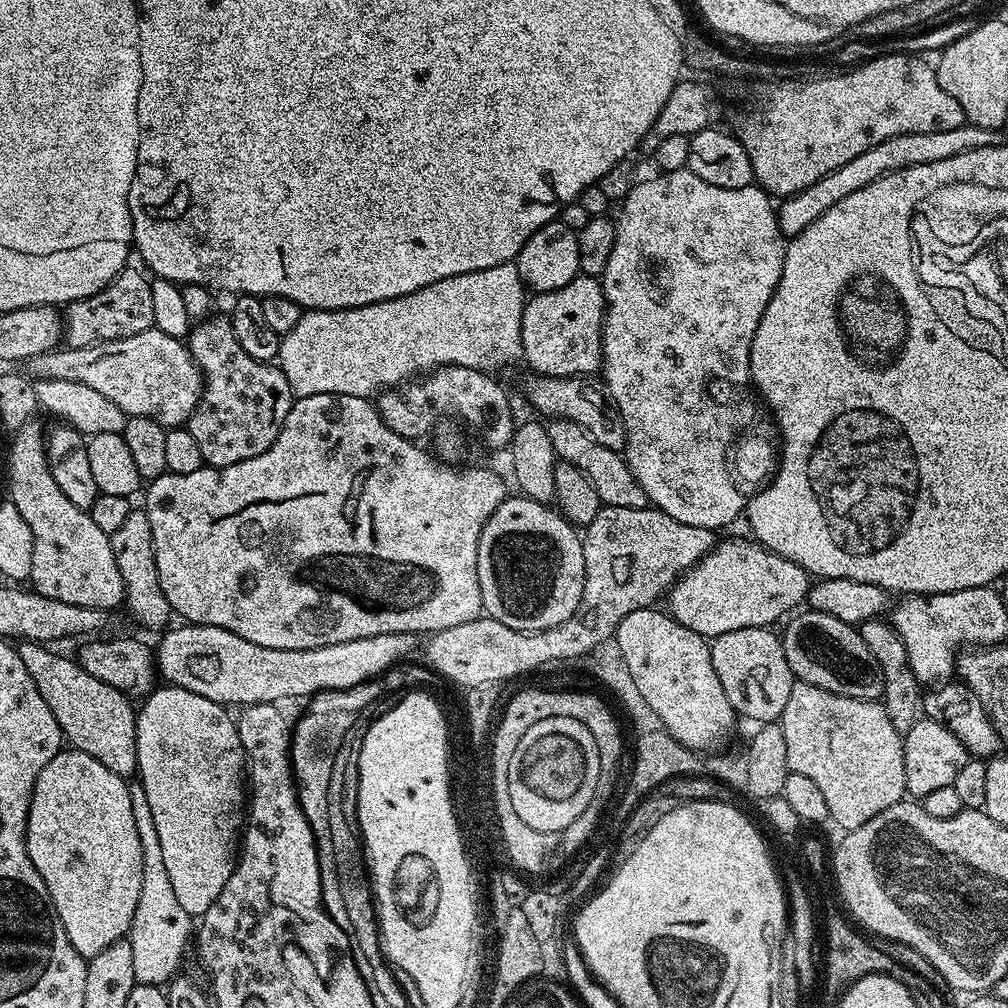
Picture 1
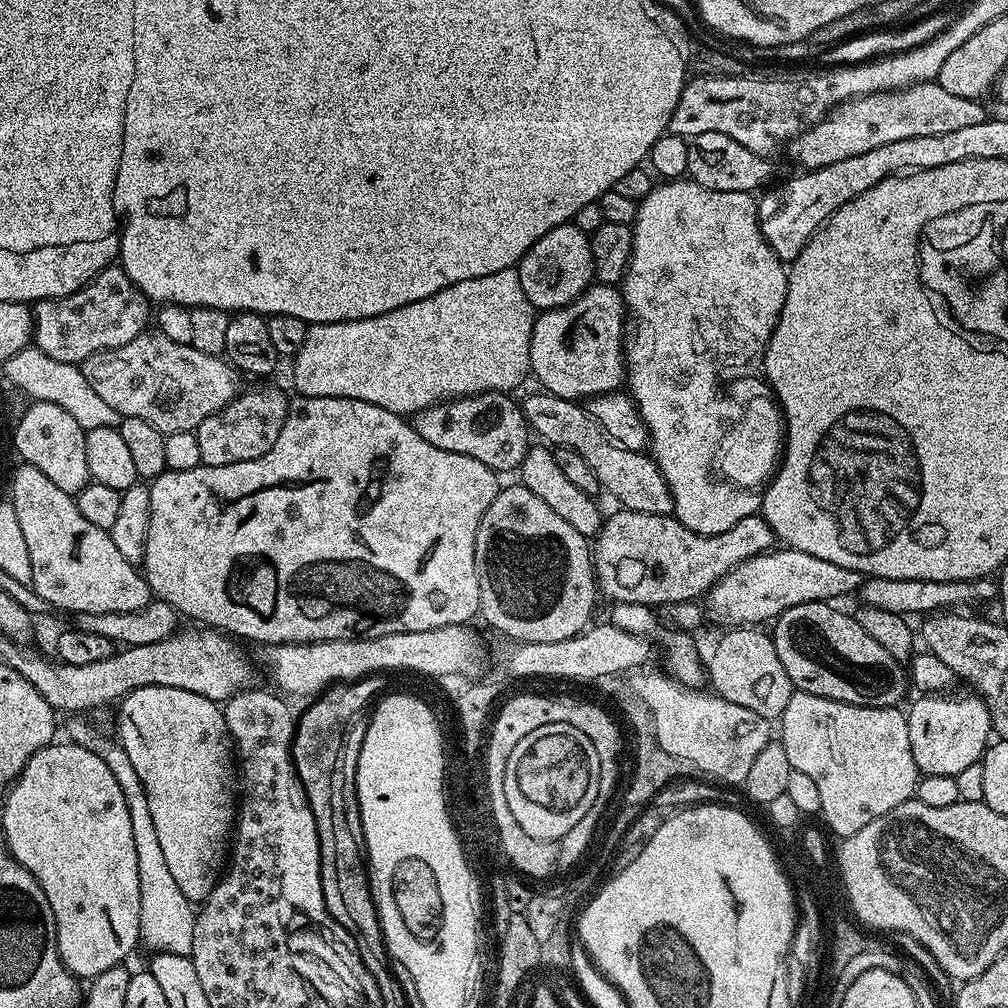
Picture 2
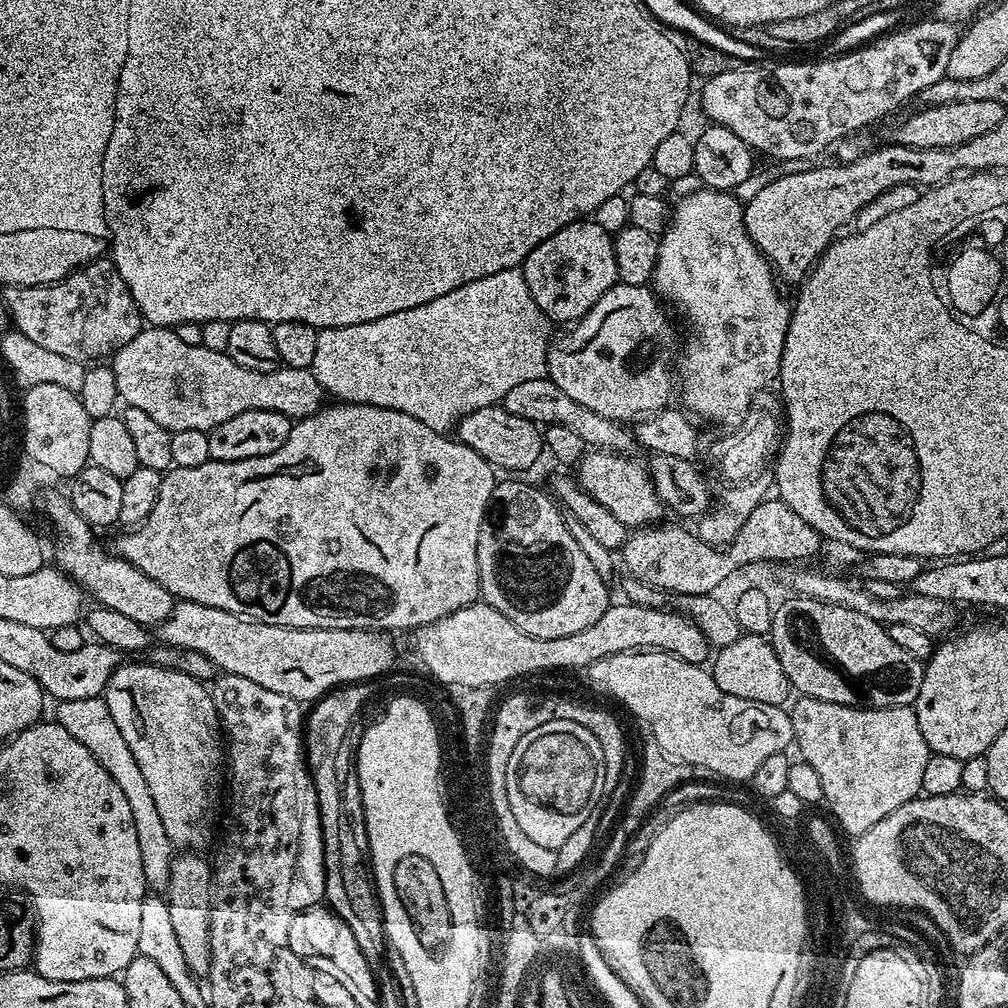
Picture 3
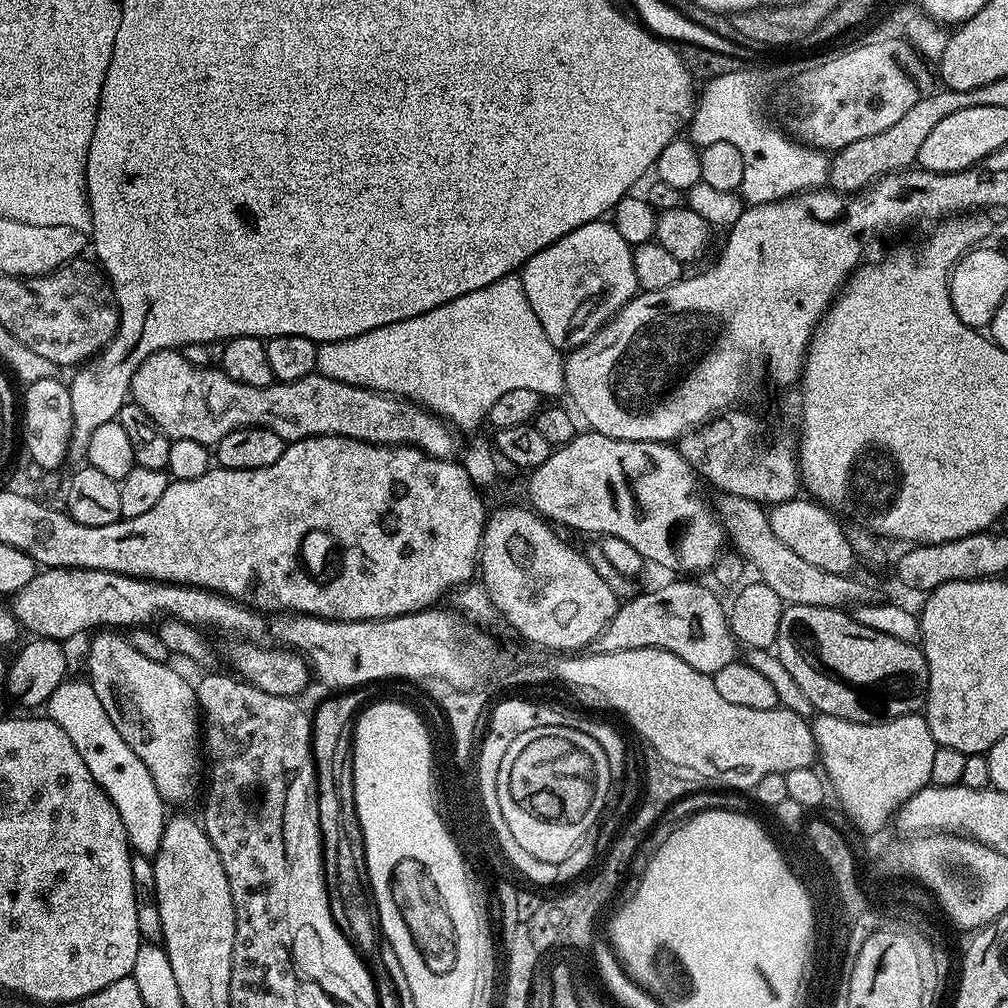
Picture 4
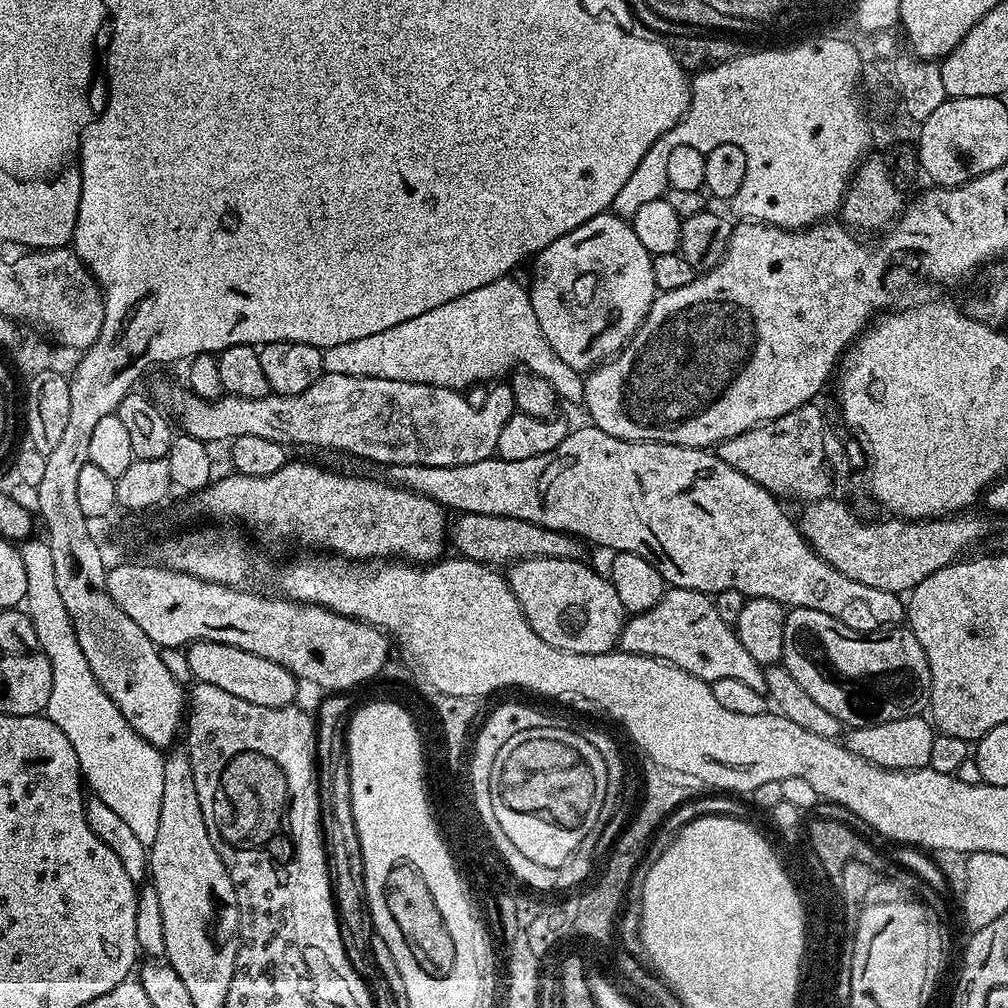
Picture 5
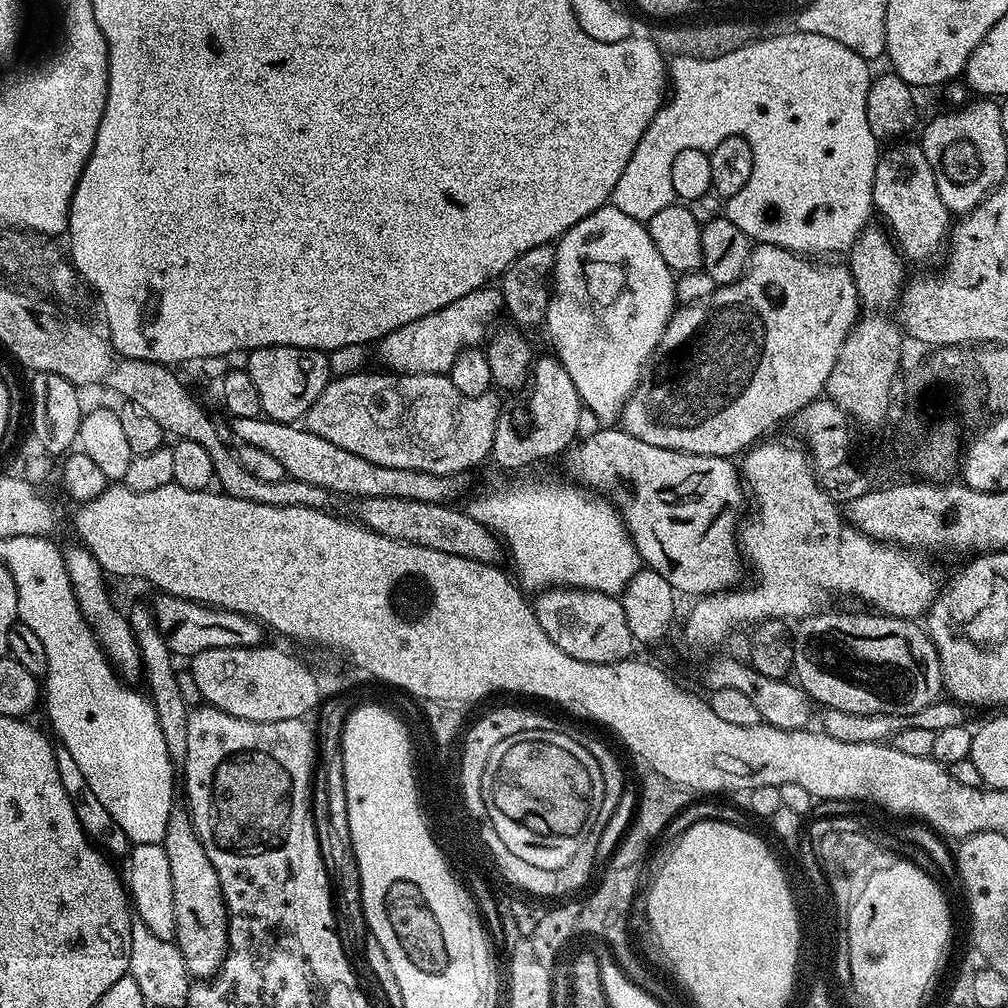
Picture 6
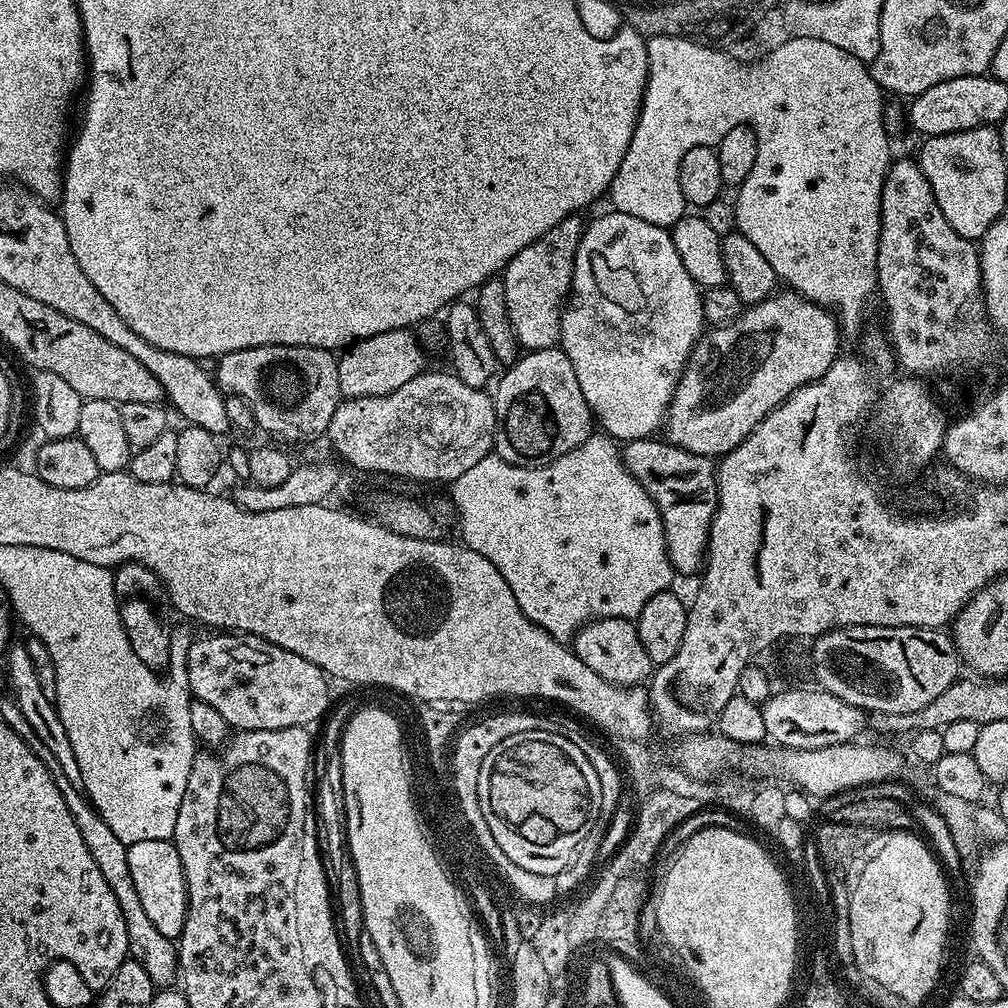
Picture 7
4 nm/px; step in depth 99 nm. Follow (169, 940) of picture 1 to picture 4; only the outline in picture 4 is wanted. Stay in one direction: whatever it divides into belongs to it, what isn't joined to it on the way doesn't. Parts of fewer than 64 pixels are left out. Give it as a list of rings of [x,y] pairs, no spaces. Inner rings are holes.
[[[84,678],[65,679],[58,690],[47,693],[46,700],[47,719],[66,730],[66,738],[70,738],[78,754],[82,754],[86,770],[94,774],[94,782],[98,782],[98,786],[102,786],[104,793],[114,802],[132,850],[141,856],[155,857],[162,842],[166,819],[164,799],[158,794],[158,786],[154,786],[154,778],[150,778],[150,770],[146,770],[142,758],[138,758],[138,754],[126,746],[126,738],[114,730],[114,722],[110,722],[110,714],[106,714],[102,702],[98,702],[98,694],[94,694],[91,683]]]

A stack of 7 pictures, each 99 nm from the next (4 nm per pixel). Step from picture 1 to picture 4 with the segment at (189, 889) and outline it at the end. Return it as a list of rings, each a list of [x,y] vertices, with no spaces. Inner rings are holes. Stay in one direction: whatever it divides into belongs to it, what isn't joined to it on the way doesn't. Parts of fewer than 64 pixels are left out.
[[[100,630],[95,633],[96,636],[92,640],[92,645],[88,648],[88,673],[87,679],[90,681],[94,694],[98,694],[98,702],[102,702],[102,706],[106,709],[106,714],[110,714],[110,722],[114,722],[114,730],[118,730],[118,734],[122,734],[122,738],[126,738],[126,746],[130,746],[130,750],[134,750],[134,754],[138,754],[138,758],[142,758],[142,763],[146,765],[146,770],[150,770],[150,778],[154,778],[154,786],[158,786],[158,794],[164,799],[165,805],[172,804],[188,804],[196,796],[196,787],[201,787],[202,772],[200,776],[200,756],[202,760],[202,713],[196,702],[196,689],[191,683],[184,681],[184,676],[180,672],[175,672],[171,668],[171,663],[162,663],[151,658],[146,658],[141,651],[136,650],[131,639],[123,631],[120,630]]]

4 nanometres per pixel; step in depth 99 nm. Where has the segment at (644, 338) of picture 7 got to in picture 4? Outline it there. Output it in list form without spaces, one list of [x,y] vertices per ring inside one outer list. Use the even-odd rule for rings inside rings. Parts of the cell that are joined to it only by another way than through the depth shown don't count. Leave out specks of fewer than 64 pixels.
[[[601,218],[570,230],[525,262],[519,278],[530,298],[530,310],[556,348],[571,350],[590,342],[597,330],[637,295],[632,250],[633,245],[618,234],[615,224]]]

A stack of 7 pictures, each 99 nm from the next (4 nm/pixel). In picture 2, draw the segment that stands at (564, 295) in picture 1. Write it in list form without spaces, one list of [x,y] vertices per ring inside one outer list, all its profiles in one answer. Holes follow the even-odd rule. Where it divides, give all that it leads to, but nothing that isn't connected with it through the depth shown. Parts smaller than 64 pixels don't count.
[[[593,283],[574,302],[561,308],[546,308],[537,315],[530,338],[530,372],[541,389],[567,400],[583,401],[603,392],[617,391],[625,383],[624,342],[626,309],[619,287]]]

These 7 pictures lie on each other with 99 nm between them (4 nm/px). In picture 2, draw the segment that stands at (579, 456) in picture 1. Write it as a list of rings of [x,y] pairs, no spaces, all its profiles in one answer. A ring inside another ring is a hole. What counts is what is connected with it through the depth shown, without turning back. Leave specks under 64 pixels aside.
[[[536,390],[533,396],[528,396],[525,400],[522,400],[522,407],[524,417],[528,420],[529,429],[535,435],[537,432],[541,436],[539,438],[541,441],[547,442],[556,448],[578,450],[578,454],[582,454],[582,458],[586,458],[586,463],[594,470],[601,489],[605,493],[609,492],[614,499],[620,500],[619,507],[621,509],[629,512],[641,512],[642,514],[658,514],[659,516],[667,516],[673,511],[672,496],[668,492],[668,483],[651,455],[626,450],[621,444],[617,444],[616,441],[604,433],[602,426],[598,426],[598,422],[590,415],[587,407],[581,406],[575,400],[567,400],[543,390]]]

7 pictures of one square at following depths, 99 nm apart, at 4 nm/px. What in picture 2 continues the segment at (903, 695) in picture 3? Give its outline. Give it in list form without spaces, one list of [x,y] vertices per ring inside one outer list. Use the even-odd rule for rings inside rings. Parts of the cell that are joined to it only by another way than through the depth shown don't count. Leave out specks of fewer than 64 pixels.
[[[822,600],[806,602],[790,606],[790,610],[776,617],[770,635],[774,650],[778,650],[778,658],[782,658],[782,666],[786,666],[786,674],[796,676],[796,664],[804,664],[804,652],[808,652],[808,648],[832,648],[832,652],[844,660],[844,672],[848,672],[848,664],[856,664],[856,676],[860,676],[856,692],[860,692],[860,700],[868,700],[866,707],[897,707],[900,701],[896,700],[904,696],[905,665],[874,642],[874,638],[870,638],[870,634],[866,634],[849,613],[847,616],[832,607],[836,606]],[[872,664],[876,664],[876,676],[872,676]]]

